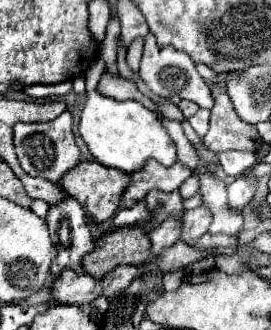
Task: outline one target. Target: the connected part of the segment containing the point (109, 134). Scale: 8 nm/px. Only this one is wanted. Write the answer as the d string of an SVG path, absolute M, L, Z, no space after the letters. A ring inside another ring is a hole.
M99 57L85 72L87 103L83 107L79 133L87 143L89 151L93 153L93 157L101 165L115 167L125 173L137 171L147 159L157 159L165 167L173 165L177 161L175 143L155 113L151 113L139 101L133 99L117 101L113 97L105 97L97 93L98 82L105 70L105 62Z

